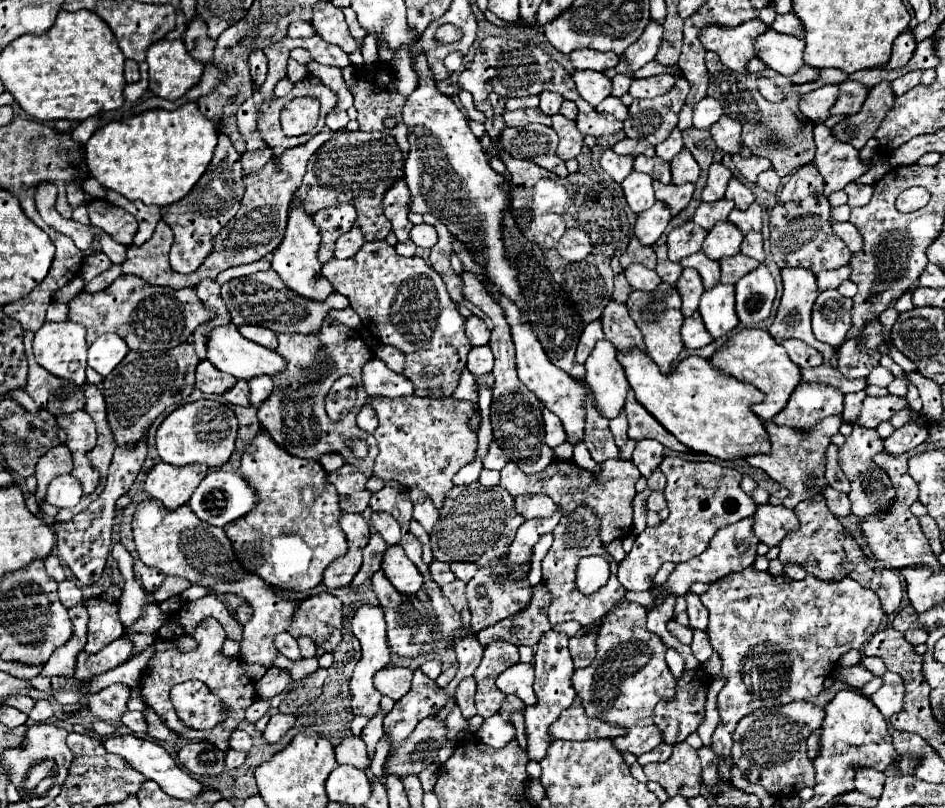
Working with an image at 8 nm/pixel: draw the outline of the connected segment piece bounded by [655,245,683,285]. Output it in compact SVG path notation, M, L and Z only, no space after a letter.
M665 245L657 247L655 253L657 253L657 267L655 267L655 273L657 273L665 283L675 285L677 279L679 279L679 275L681 275L681 271L683 271L683 267L681 267L679 263L673 263L673 261L667 259L667 247L665 247Z

